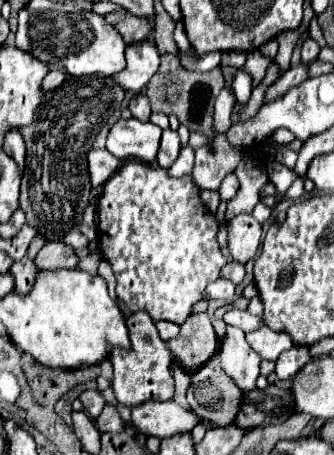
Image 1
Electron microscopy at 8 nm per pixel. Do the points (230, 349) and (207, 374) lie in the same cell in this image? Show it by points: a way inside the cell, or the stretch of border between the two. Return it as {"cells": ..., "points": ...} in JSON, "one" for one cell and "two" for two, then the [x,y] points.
{"cells":"two","points":[[217,354],[219,355],[220,367],[224,370],[224,373],[231,377],[232,381],[235,381],[236,385],[243,392]]}

